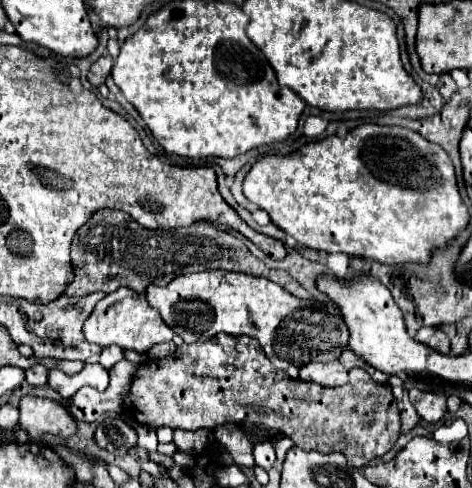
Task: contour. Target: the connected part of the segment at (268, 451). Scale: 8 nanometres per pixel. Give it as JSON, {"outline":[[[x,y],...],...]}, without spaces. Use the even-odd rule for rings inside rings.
{"outline":[[[259,443],[259,445],[255,445],[253,455],[255,455],[255,463],[259,467],[263,467],[265,471],[269,471],[273,467],[273,463],[275,463],[275,451],[273,451],[271,443]]]}

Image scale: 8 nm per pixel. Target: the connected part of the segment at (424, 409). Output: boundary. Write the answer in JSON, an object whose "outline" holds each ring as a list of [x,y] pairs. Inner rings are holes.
{"outline":[[[417,387],[409,389],[409,397],[421,419],[437,423],[447,413],[447,395],[445,393],[427,393]]]}

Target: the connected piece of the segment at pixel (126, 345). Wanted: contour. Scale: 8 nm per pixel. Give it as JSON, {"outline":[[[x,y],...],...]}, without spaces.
{"outline":[[[117,289],[109,295],[105,295],[93,309],[91,317],[85,321],[85,337],[91,343],[97,343],[101,347],[119,345],[123,349],[135,349],[137,353],[147,353],[153,345],[165,343],[173,339],[173,331],[167,327],[167,323],[161,319],[159,311],[153,309],[143,293],[135,293],[131,289]]]}

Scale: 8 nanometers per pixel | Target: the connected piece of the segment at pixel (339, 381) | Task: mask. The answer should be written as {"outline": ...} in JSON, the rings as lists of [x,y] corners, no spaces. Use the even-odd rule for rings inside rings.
{"outline":[[[309,363],[305,367],[301,367],[299,371],[299,379],[301,381],[313,381],[325,387],[335,387],[335,385],[345,385],[349,381],[347,377],[347,369],[339,363]]]}

